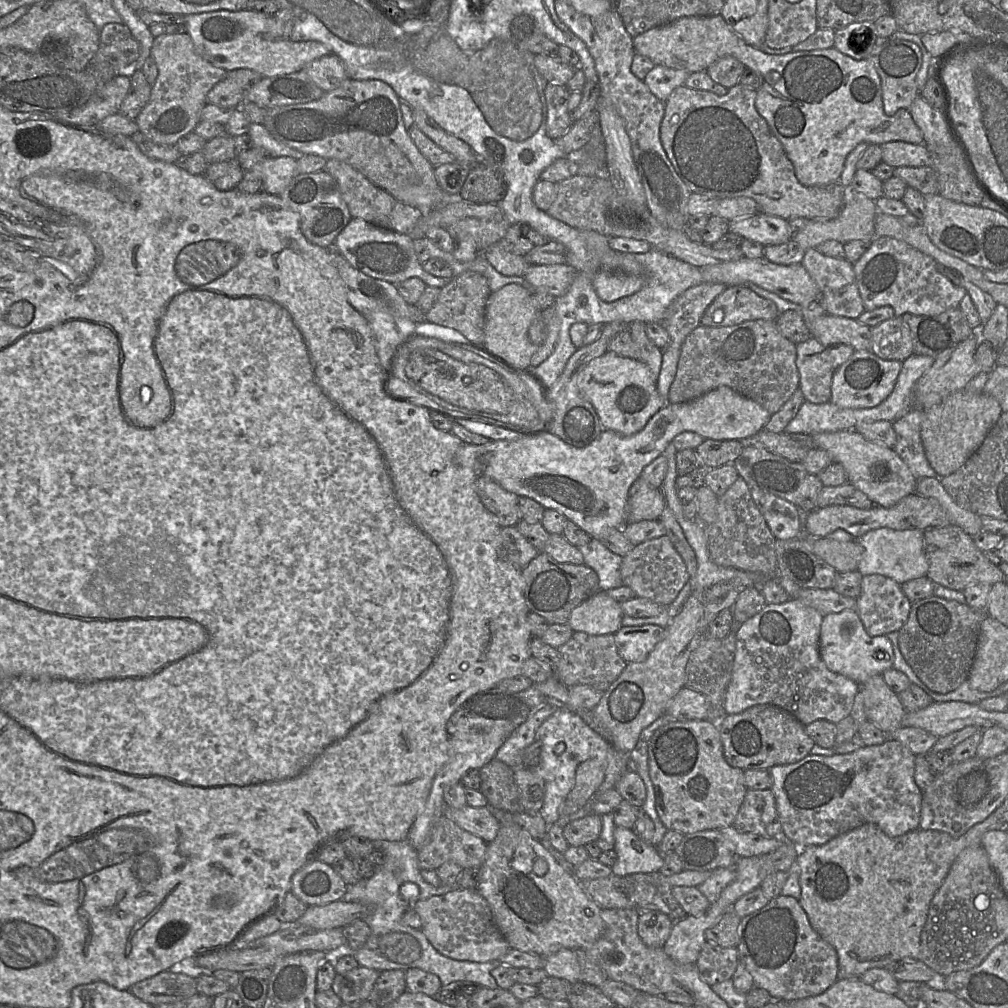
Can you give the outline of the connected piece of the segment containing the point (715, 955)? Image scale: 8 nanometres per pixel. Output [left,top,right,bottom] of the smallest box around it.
[696,941,739,986]

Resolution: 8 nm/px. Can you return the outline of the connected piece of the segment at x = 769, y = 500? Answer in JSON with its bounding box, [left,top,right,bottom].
[749,488,802,540]

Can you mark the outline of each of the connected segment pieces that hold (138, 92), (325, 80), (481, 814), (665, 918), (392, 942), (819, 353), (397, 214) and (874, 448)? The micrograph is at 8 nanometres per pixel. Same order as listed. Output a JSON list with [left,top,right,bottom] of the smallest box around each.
[[118,68,152,120],[300,53,348,92],[443,805,501,843],[638,910,674,948],[341,839,501,988],[796,336,855,404],[322,160,424,235],[811,429,917,508]]

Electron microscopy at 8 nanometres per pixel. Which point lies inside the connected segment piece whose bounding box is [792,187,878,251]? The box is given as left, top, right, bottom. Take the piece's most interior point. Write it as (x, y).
(856, 220)

